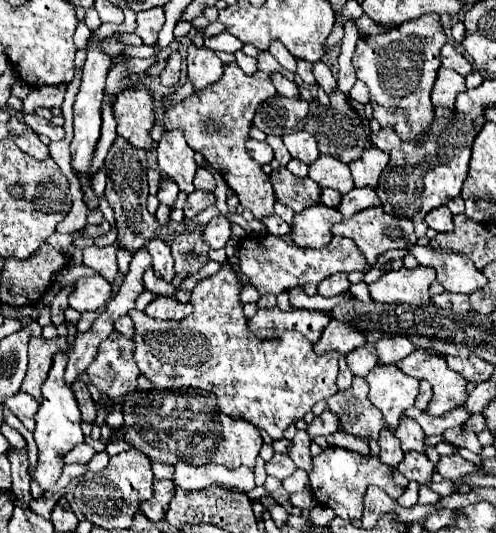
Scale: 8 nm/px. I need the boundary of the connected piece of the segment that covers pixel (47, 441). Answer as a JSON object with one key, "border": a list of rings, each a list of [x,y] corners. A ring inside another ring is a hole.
{"border":[[[56,352],[50,374],[48,374],[46,382],[42,384],[42,404],[40,404],[40,408],[34,416],[36,418],[34,440],[38,444],[38,466],[30,476],[34,480],[38,480],[42,490],[48,490],[60,478],[62,468],[64,468],[62,456],[68,450],[72,450],[76,444],[84,442],[84,434],[80,430],[80,422],[82,422],[80,420],[80,408],[78,408],[78,402],[74,398],[74,392],[72,392],[70,384],[66,384],[66,380],[64,380],[66,364],[68,364],[66,352]]]}

